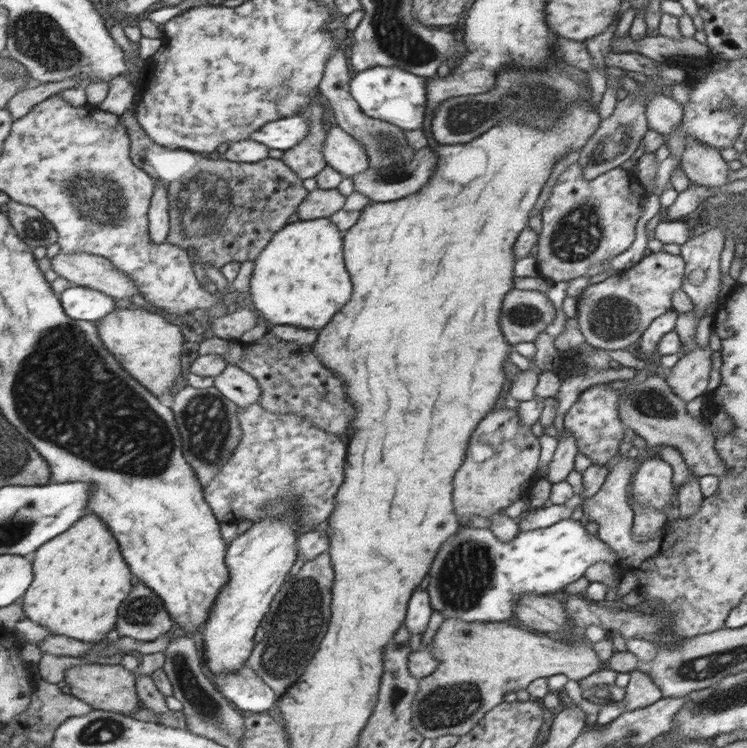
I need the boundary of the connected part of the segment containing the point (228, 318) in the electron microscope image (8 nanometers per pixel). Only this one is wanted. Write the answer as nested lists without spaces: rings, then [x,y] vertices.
[[[241,308],[231,314],[213,314],[211,328],[214,334],[228,342],[242,337],[246,332],[259,328],[257,316],[249,308]]]

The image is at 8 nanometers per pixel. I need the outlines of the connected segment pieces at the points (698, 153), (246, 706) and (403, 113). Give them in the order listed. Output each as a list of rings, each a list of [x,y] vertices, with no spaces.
[[[689,135],[684,138],[680,168],[691,183],[709,190],[717,190],[727,183],[726,176],[730,172],[716,148],[700,143]]]
[[[248,665],[241,672],[233,674],[213,674],[207,669],[208,677],[215,682],[225,698],[233,702],[240,710],[252,713],[265,713],[277,704],[276,692]]]
[[[378,66],[363,72],[357,71],[348,82],[348,91],[365,116],[384,120],[404,131],[421,129],[423,110],[427,105],[426,77],[402,68]]]

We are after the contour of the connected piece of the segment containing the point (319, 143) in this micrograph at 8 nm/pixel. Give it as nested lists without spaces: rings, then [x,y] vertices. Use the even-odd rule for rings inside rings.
[[[312,98],[312,104],[299,114],[310,120],[310,135],[291,150],[284,151],[282,158],[305,181],[316,177],[329,165],[324,153],[328,136],[323,126],[323,112],[323,104]]]

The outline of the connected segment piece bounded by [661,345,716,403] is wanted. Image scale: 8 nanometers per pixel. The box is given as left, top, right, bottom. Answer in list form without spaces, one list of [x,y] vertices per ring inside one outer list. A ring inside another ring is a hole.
[[[708,345],[705,349],[696,346],[661,373],[664,373],[664,380],[673,394],[687,403],[691,398],[696,399],[706,393],[709,369],[715,357],[716,354],[709,350]]]

